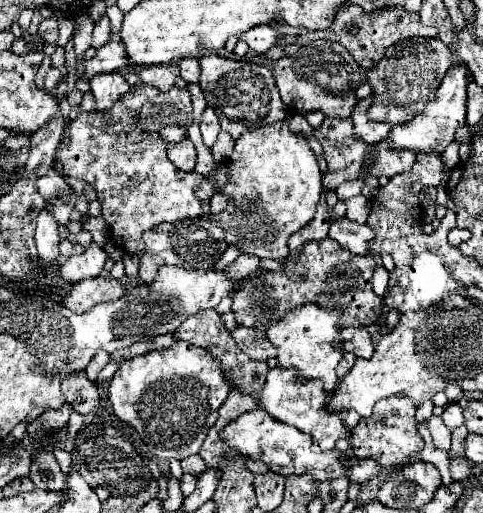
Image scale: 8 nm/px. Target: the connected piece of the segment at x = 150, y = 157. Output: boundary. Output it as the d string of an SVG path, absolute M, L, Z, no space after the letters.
M138 85L134 93L122 95L106 111L80 113L68 125L68 141L56 149L54 163L62 165L64 175L86 179L98 195L102 217L112 229L112 239L128 253L144 249L142 233L164 221L194 219L202 215L202 205L194 191L202 183L202 175L176 169L166 157L166 141L158 133L138 129L138 113L146 101L152 101L158 89Z

